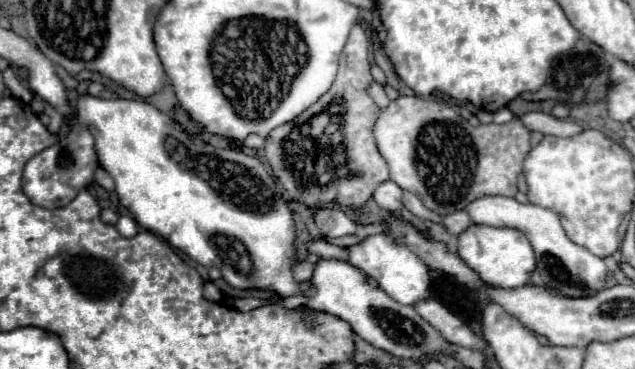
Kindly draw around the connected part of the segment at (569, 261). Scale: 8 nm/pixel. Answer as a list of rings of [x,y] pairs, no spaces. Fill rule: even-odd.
[[[492,196],[492,198],[478,198],[476,202],[468,204],[466,210],[474,224],[486,224],[494,228],[516,228],[520,230],[532,244],[536,254],[536,270],[542,278],[542,286],[550,290],[558,290],[556,294],[568,298],[582,298],[598,294],[608,280],[608,268],[602,258],[590,254],[586,248],[574,244],[564,228],[560,226],[558,216],[550,208],[542,208],[536,204],[520,204],[514,198]]]

